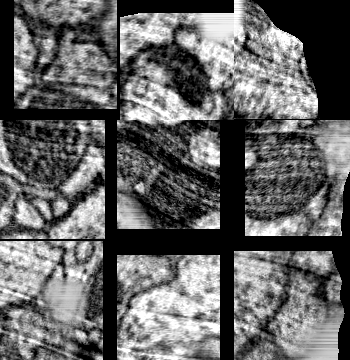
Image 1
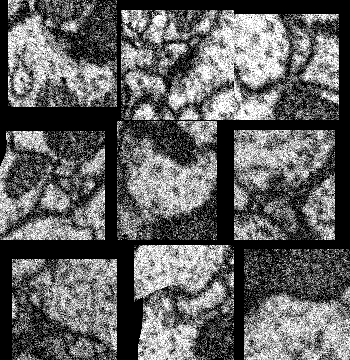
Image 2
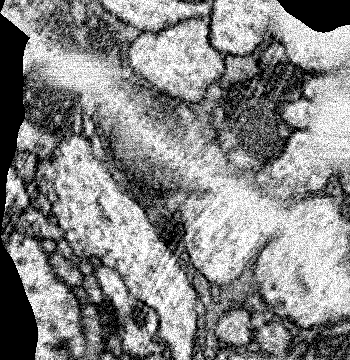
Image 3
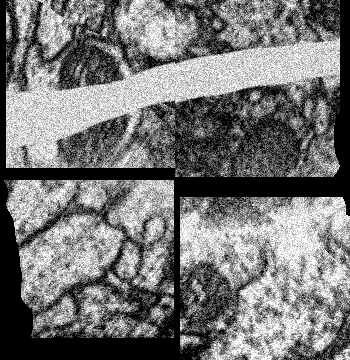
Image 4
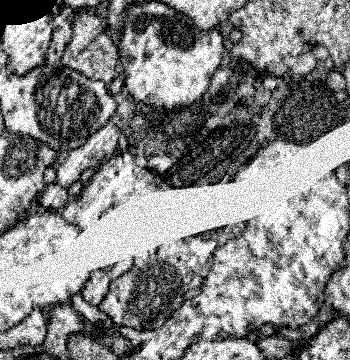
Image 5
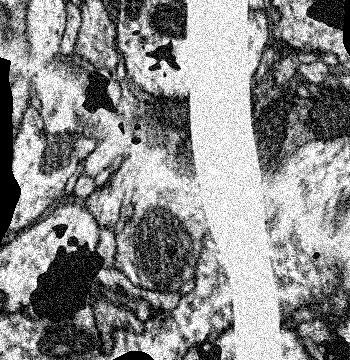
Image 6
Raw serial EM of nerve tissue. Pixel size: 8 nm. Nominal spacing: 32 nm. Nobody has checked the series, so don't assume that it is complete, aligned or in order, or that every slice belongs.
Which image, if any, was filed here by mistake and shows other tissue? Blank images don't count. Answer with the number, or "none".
3

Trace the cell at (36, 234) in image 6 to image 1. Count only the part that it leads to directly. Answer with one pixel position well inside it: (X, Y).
(15, 269)

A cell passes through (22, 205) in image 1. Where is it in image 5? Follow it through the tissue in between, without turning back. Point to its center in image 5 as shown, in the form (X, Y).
(55, 198)

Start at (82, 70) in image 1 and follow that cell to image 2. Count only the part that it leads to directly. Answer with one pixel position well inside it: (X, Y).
(333, 67)

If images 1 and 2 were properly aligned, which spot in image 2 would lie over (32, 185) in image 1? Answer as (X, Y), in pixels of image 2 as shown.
(61, 165)

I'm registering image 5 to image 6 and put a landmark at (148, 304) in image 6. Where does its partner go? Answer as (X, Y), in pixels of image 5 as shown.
(127, 339)

